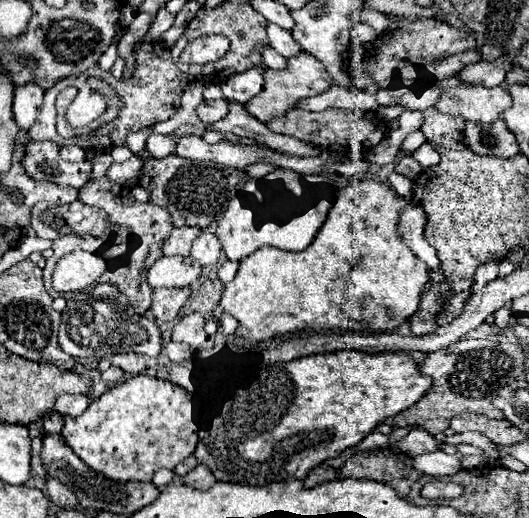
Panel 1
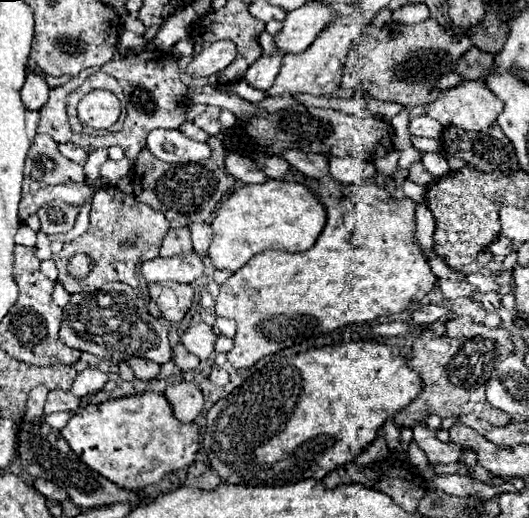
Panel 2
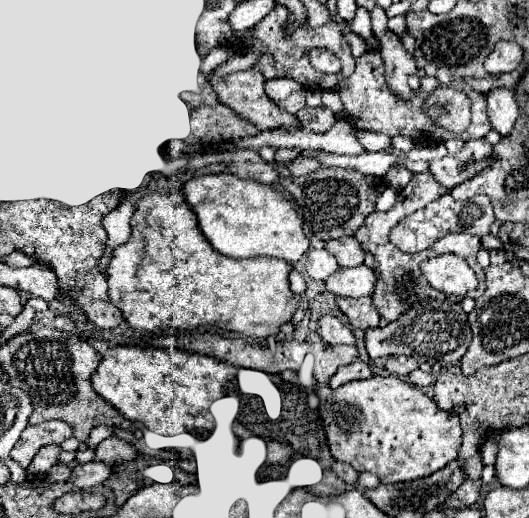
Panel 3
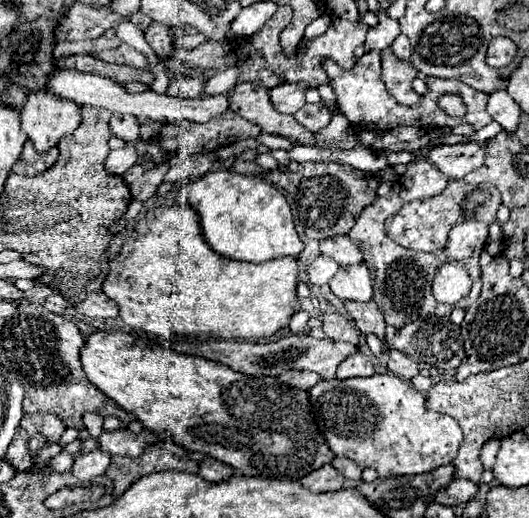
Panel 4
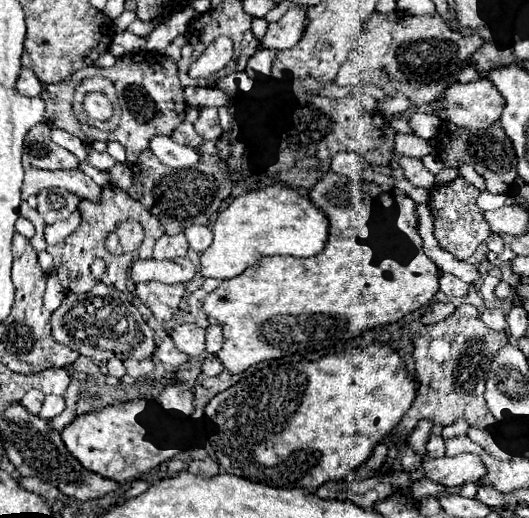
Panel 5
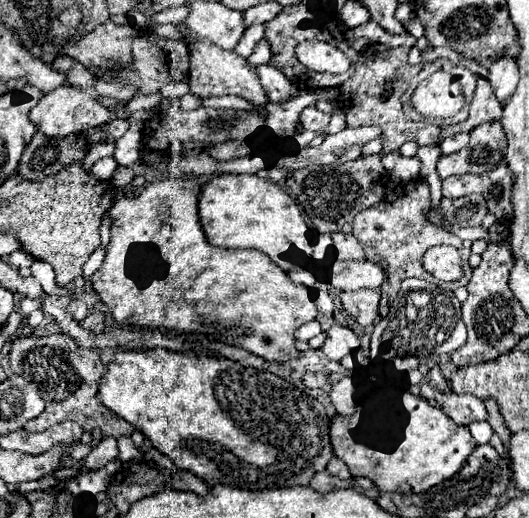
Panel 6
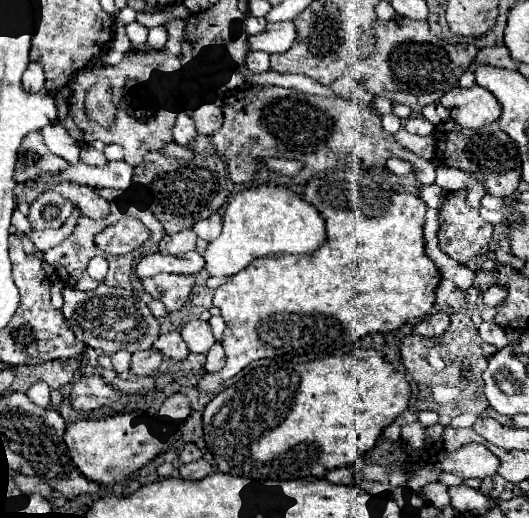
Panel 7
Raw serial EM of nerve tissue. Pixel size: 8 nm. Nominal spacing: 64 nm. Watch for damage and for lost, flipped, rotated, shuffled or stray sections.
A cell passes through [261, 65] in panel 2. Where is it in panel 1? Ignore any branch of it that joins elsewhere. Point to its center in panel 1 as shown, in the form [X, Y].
[241, 88]

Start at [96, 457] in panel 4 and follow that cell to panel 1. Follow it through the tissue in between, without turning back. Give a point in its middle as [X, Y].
[436, 463]

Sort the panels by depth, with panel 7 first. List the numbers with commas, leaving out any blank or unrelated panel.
7, 5, 2, 6, 1, 3, 4

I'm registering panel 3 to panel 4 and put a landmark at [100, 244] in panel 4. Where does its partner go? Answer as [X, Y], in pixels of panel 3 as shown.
[101, 243]

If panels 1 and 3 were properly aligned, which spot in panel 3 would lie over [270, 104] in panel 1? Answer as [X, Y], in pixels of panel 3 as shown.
[259, 105]

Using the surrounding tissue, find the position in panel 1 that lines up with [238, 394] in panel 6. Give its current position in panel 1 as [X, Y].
[274, 390]

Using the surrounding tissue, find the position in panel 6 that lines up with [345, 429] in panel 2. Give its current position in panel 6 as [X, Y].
[177, 436]

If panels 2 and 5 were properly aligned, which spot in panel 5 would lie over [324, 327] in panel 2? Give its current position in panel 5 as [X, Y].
[344, 330]

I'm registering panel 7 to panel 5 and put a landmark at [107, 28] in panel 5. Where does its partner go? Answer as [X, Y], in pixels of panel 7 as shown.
[113, 23]

